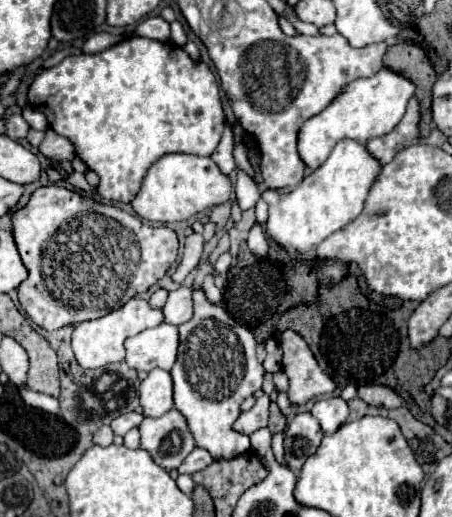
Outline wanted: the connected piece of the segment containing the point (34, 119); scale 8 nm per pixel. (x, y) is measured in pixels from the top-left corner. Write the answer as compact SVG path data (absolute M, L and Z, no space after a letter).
M22 112L24 120L30 124L30 128L34 130L48 130L48 120L44 114L40 112Z

